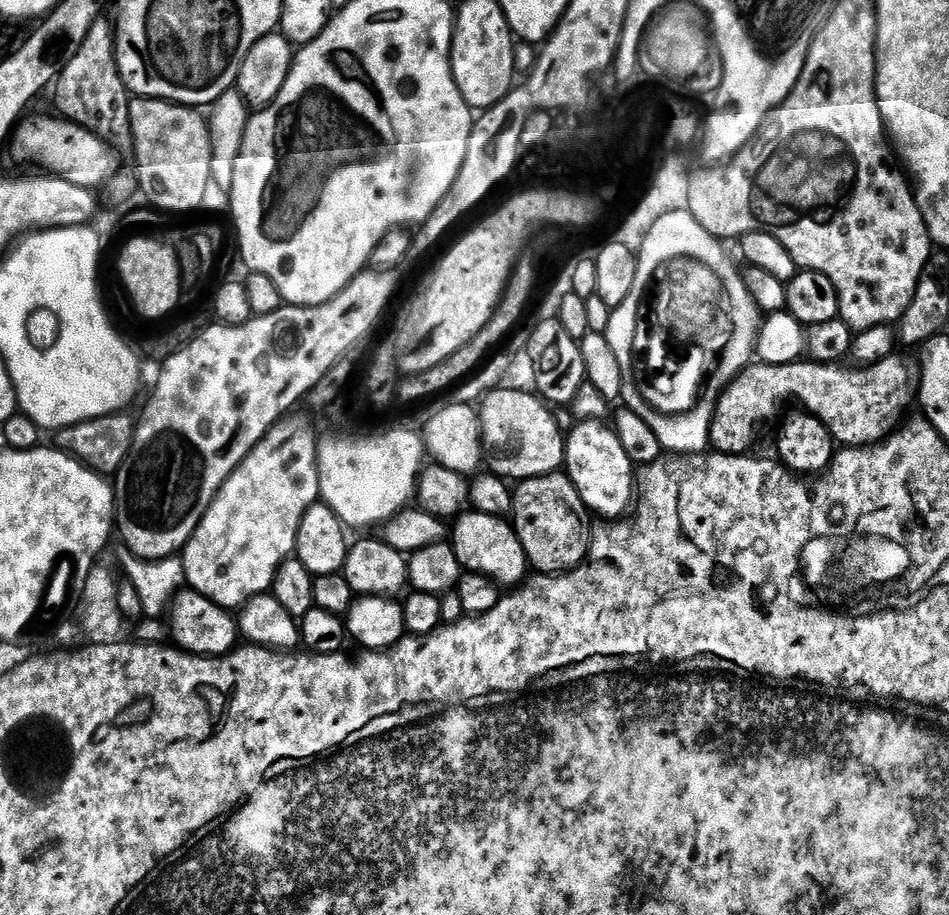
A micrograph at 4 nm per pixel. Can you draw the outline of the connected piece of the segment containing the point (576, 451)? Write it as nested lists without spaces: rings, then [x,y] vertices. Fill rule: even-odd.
[[[582,420],[576,423],[574,430],[567,433],[564,441],[564,468],[566,475],[572,479],[572,484],[578,490],[582,502],[589,510],[589,513],[596,512],[605,521],[612,522],[623,517],[624,512],[633,507],[634,504],[634,465],[627,457],[626,451],[622,448],[622,442],[611,427],[607,428],[607,423],[599,420]]]

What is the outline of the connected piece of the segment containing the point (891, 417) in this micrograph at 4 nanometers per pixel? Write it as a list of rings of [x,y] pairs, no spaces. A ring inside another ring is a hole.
[[[915,355],[883,356],[880,361],[867,366],[840,368],[839,363],[817,364],[815,362],[795,362],[793,364],[772,365],[753,362],[732,379],[732,383],[720,393],[720,401],[712,411],[709,445],[715,451],[727,456],[743,456],[753,451],[756,444],[756,431],[771,420],[779,421],[789,407],[788,400],[797,400],[803,411],[811,412],[828,427],[837,445],[849,448],[866,448],[878,444],[893,435],[909,415],[908,407],[917,403],[920,395],[920,362]]]

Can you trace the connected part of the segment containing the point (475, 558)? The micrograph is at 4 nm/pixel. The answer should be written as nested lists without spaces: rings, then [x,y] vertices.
[[[475,510],[465,511],[455,517],[451,525],[450,543],[464,572],[477,572],[500,586],[519,586],[529,575],[530,565],[522,550],[522,542],[507,519]]]

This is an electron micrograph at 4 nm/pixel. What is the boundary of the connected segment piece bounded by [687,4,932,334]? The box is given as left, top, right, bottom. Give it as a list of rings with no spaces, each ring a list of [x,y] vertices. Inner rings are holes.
[[[840,4],[829,14],[828,21],[820,28],[820,33],[817,31],[813,35],[812,42],[808,46],[808,57],[798,82],[791,85],[790,91],[773,107],[771,114],[759,121],[758,127],[752,133],[751,142],[743,145],[737,152],[740,153],[732,161],[729,159],[723,166],[704,168],[701,172],[692,172],[688,177],[689,204],[687,210],[697,219],[702,228],[725,242],[731,242],[732,239],[735,241],[751,232],[765,232],[778,238],[778,242],[782,242],[782,246],[786,246],[790,258],[794,258],[794,262],[801,269],[826,274],[826,278],[830,278],[830,282],[834,282],[834,290],[838,290],[838,302],[840,303],[839,319],[846,321],[853,333],[861,333],[868,328],[880,325],[895,325],[907,307],[910,306],[911,300],[916,297],[917,288],[925,275],[923,274],[924,267],[927,266],[928,259],[932,256],[932,240],[928,237],[930,224],[922,220],[913,189],[910,187],[905,173],[903,171],[900,171],[901,173],[895,172],[891,162],[888,161],[890,148],[886,143],[884,119],[876,101],[874,32],[870,27],[869,17],[867,20],[860,13],[858,5]]]

